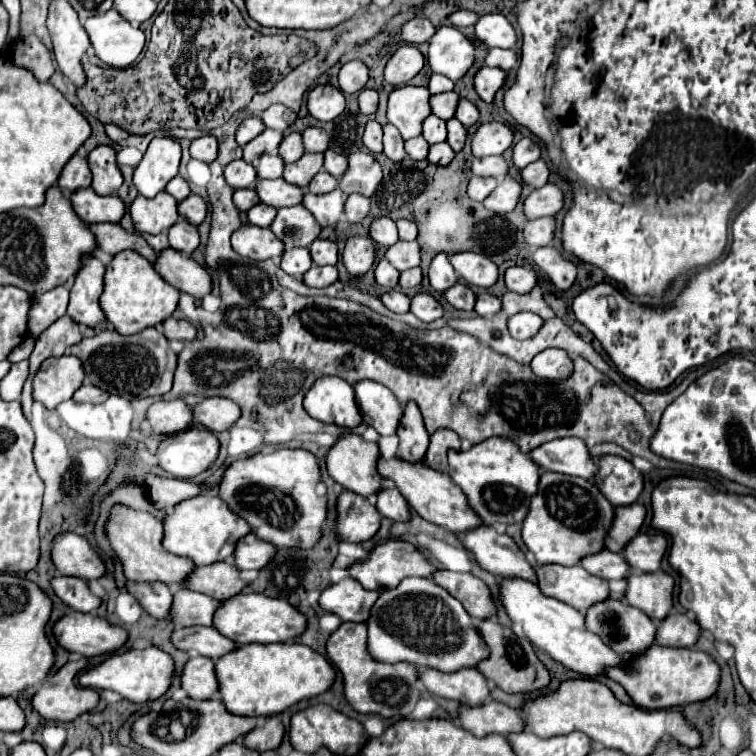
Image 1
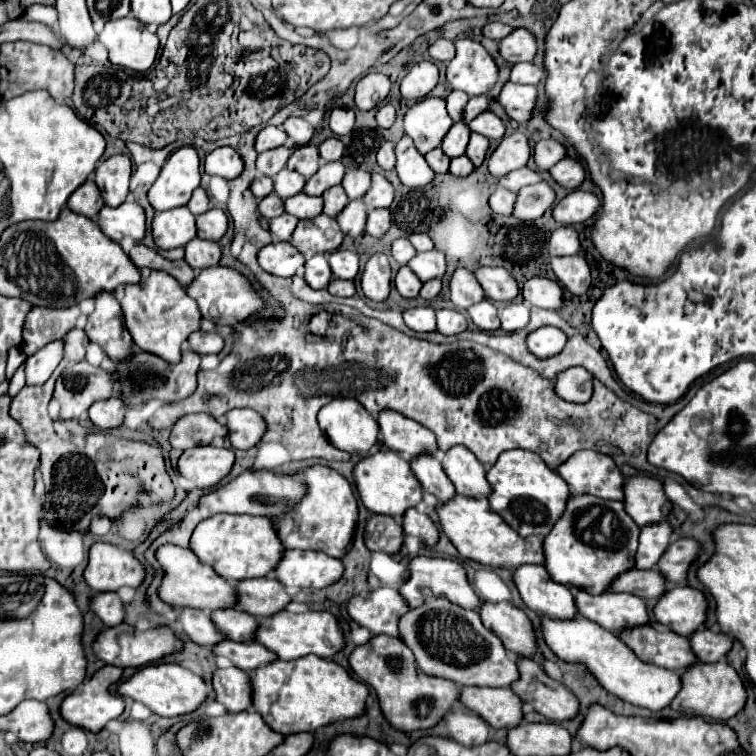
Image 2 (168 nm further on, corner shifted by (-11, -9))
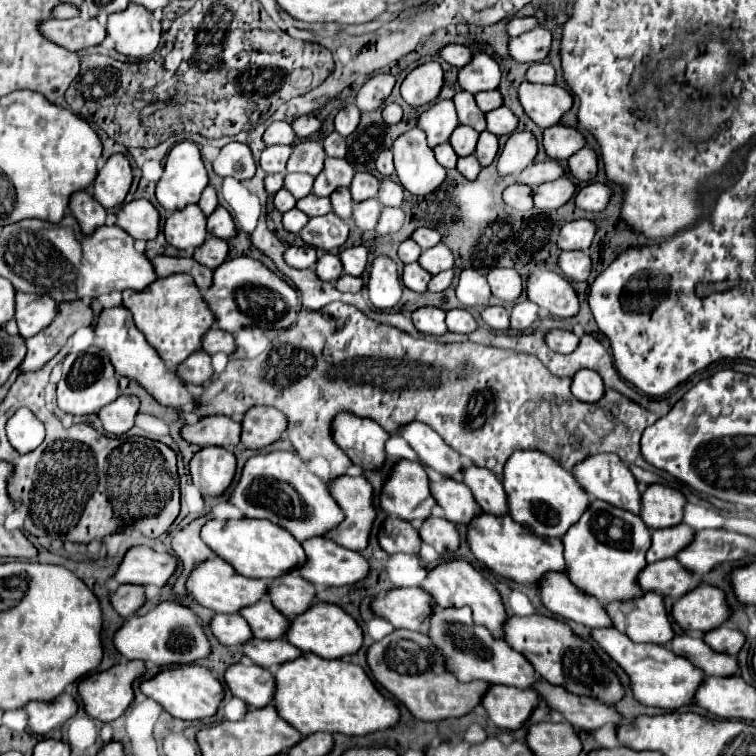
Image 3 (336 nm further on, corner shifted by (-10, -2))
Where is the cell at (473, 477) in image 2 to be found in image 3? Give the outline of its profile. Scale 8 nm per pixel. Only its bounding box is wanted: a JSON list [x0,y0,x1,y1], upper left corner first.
[462,462,506,514]

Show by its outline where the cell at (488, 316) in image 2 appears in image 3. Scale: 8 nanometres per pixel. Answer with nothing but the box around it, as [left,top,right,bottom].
[482,306,510,330]

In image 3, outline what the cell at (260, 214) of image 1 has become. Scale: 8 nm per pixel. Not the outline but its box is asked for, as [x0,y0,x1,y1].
[282,208,308,234]

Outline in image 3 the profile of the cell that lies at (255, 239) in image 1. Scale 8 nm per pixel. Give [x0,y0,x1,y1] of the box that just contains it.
[284,246,318,268]

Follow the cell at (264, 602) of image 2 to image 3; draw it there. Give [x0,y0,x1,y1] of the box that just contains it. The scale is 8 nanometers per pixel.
[268,570,314,618]

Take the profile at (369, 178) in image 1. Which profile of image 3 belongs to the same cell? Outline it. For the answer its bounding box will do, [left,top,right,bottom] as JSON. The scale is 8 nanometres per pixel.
[376,178,402,206]

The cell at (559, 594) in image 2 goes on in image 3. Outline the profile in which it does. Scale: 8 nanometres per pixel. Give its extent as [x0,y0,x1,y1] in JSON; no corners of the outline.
[538,572,610,628]

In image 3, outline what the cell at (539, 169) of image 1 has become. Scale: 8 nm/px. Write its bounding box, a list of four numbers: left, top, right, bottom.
[568,146,598,182]

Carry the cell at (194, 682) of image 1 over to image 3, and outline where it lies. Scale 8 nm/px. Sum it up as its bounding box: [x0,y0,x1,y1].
[224,662,274,708]

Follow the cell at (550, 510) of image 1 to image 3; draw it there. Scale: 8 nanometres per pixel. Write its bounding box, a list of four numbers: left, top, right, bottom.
[562,500,650,604]

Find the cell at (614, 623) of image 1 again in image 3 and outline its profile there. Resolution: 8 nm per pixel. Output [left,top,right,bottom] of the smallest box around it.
[666,634,738,676]

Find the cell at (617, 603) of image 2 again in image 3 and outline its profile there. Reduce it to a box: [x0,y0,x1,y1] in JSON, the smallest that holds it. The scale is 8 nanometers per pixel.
[606,592,674,644]

